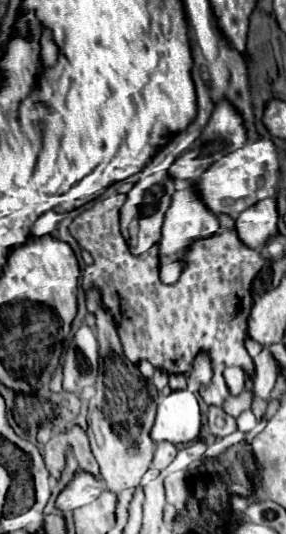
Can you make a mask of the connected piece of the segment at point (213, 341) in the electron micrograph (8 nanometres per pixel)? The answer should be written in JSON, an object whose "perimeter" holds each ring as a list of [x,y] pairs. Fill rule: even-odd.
{"perimeter":[[[113,193],[93,203],[69,225],[71,235],[87,249],[95,263],[83,273],[83,287],[101,289],[103,305],[111,311],[119,337],[123,341],[125,355],[139,363],[147,359],[153,367],[165,373],[191,371],[191,359],[199,351],[207,351],[213,367],[213,379],[207,387],[199,389],[199,395],[207,405],[221,405],[227,397],[227,385],[223,381],[223,369],[239,365],[247,373],[253,373],[253,359],[247,353],[243,341],[247,339],[247,317],[251,313],[253,279],[267,267],[267,261],[253,249],[245,247],[235,231],[235,221],[221,215],[221,229],[209,239],[195,241],[185,257],[185,271],[175,285],[165,285],[159,279],[159,251],[153,245],[143,255],[133,255],[119,231],[119,209],[125,203],[125,195]],[[109,299],[117,303],[107,305]]]}

